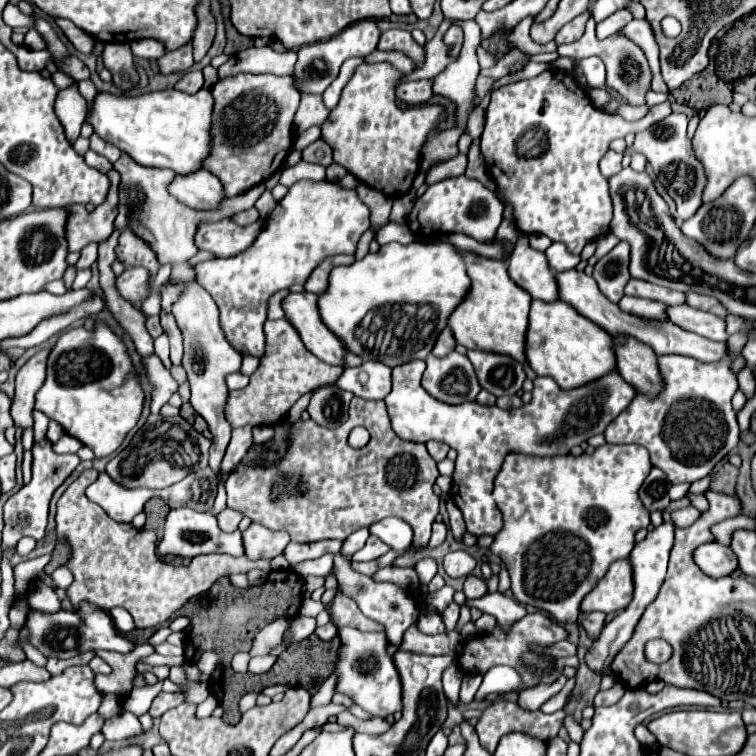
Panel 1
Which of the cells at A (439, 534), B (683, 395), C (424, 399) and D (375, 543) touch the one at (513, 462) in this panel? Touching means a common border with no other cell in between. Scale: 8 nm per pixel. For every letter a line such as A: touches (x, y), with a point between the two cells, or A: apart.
A: apart
B: touches (636, 444)
C: touches (499, 470)
D: apart

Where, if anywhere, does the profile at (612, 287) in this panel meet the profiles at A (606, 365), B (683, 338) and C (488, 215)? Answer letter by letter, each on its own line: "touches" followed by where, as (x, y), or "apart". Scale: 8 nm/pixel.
A: apart
B: touches (601, 291)
C: apart

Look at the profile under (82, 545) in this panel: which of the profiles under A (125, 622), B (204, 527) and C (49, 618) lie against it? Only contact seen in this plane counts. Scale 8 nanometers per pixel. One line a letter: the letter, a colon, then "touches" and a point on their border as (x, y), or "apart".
A: touches (127, 611)
B: touches (218, 552)
C: touches (101, 609)

